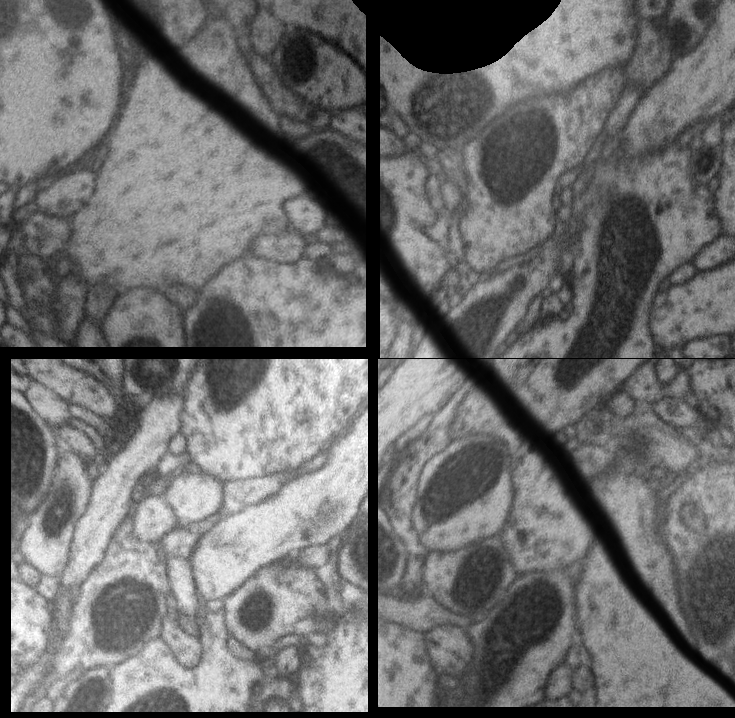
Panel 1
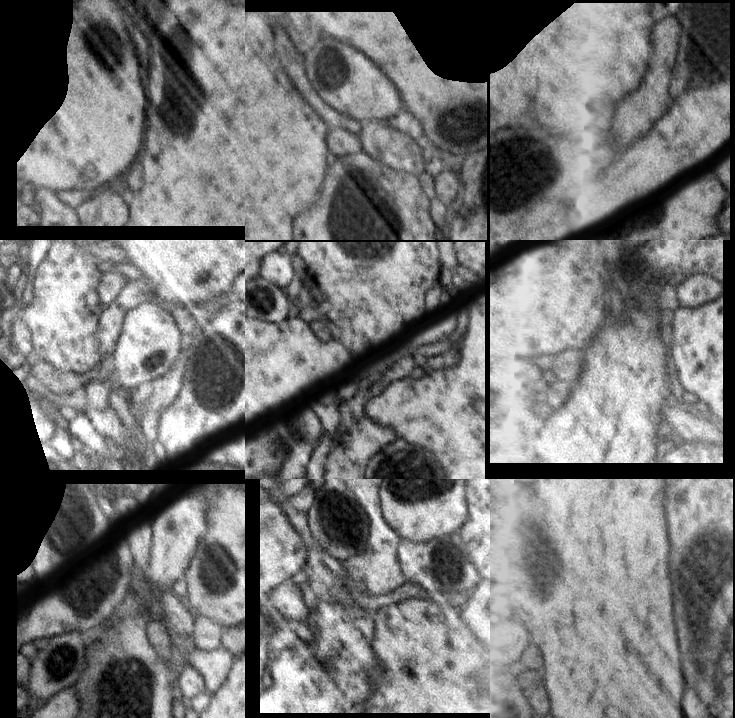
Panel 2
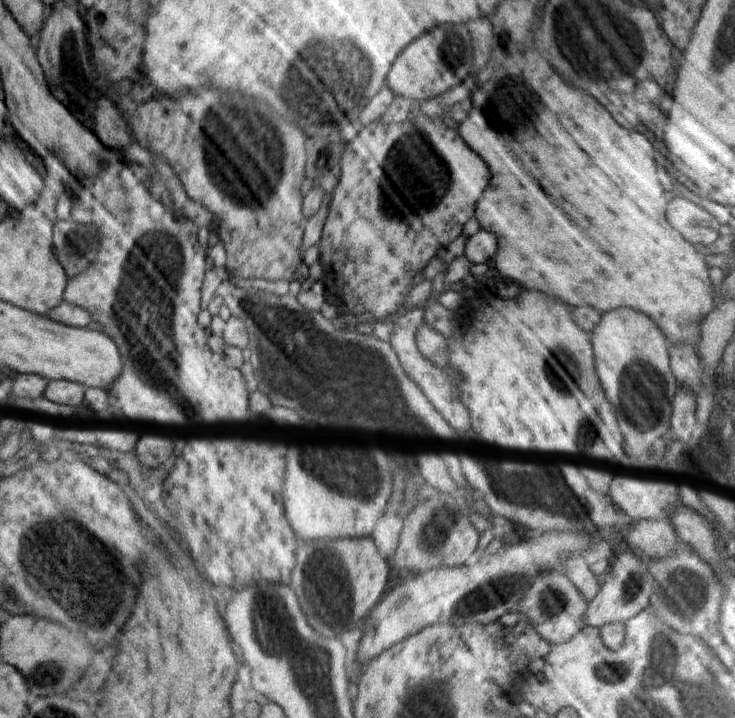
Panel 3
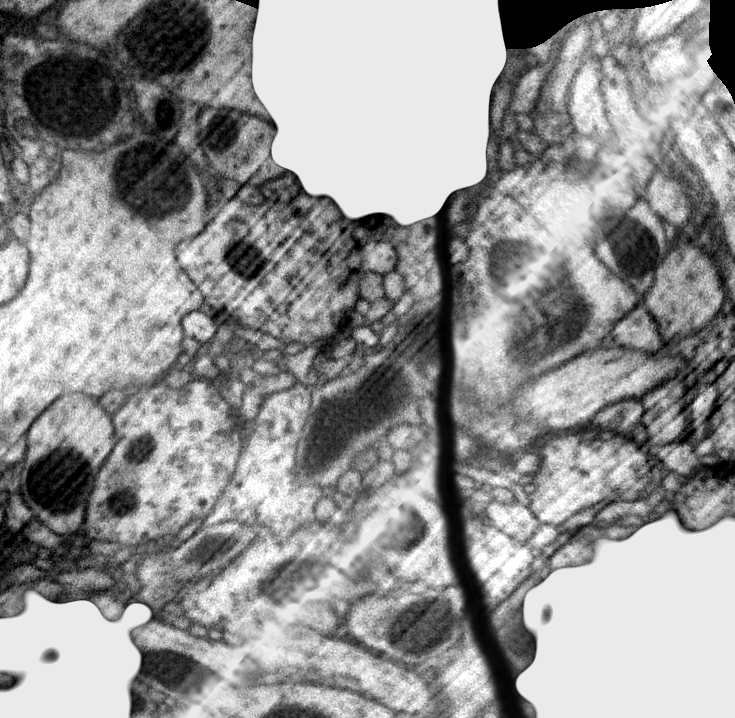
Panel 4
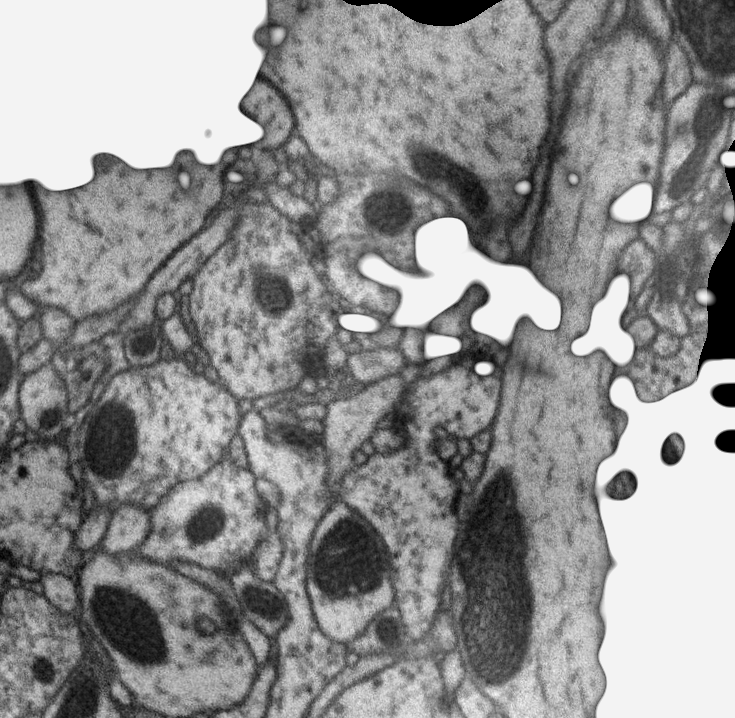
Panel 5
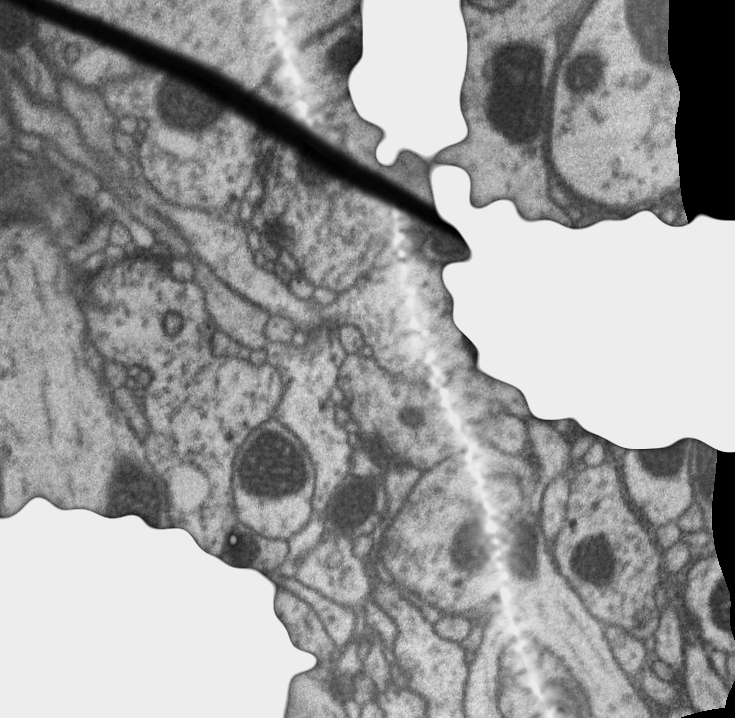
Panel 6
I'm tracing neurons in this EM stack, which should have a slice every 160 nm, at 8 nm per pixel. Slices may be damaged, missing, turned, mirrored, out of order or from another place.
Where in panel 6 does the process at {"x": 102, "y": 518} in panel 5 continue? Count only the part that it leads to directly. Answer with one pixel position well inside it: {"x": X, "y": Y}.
{"x": 552, "y": 452}

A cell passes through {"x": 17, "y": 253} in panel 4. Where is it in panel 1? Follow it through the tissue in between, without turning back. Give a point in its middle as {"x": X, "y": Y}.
{"x": 65, "y": 196}

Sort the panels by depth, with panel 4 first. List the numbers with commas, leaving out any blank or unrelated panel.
4, 3, 1, 2, 6, 5

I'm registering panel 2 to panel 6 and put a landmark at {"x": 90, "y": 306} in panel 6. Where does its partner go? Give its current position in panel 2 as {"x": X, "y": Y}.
{"x": 570, "y": 290}

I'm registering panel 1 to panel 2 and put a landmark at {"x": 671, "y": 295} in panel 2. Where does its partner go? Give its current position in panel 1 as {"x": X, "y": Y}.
{"x": 684, "y": 350}

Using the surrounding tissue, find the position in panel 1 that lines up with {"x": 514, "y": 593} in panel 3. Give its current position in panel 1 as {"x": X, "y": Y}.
{"x": 293, "y": 612}

